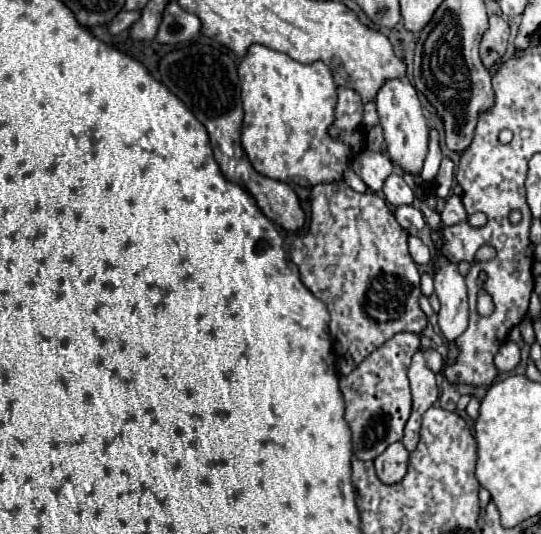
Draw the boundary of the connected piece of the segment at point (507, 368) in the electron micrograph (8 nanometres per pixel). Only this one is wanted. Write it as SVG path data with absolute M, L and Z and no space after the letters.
M507 342L495 356L495 366L499 372L511 372L517 368L521 360L521 354L519 354L519 346L515 342Z

